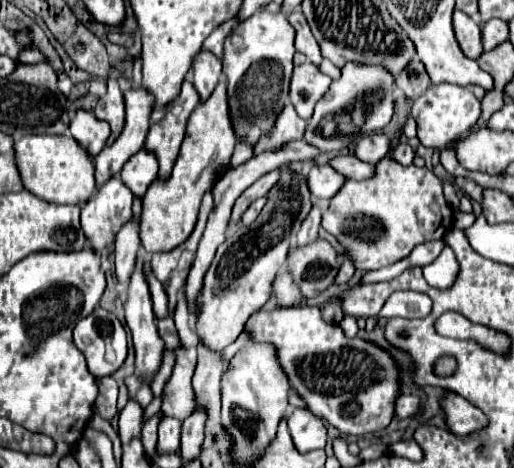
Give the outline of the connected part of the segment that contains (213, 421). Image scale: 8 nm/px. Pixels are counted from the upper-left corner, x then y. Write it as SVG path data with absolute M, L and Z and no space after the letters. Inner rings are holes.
M199 341L197 346L198 359L193 375L193 389L197 395L197 407L207 405L209 421L206 423L205 432L211 432L219 423L221 413L221 375L225 369L225 361L215 351L205 349L205 345Z

